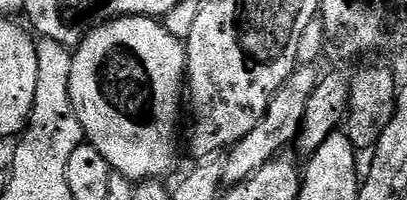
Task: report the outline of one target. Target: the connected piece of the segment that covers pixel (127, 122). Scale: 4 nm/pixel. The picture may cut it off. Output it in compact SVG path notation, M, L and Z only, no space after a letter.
M112 18L89 31L86 39L73 51L72 76L70 77L70 99L76 120L80 120L85 141L108 160L111 171L115 175L123 174L126 178L134 178L135 183L147 180L165 179L165 174L174 166L178 158L178 117L184 114L184 83L186 81L186 43L181 38L172 36L161 21L153 18Z

